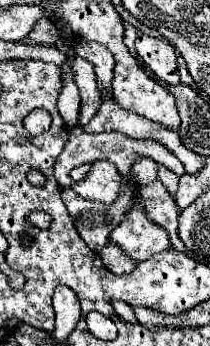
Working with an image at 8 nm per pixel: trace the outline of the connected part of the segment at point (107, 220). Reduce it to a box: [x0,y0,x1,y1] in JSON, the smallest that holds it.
[61,181,133,253]

